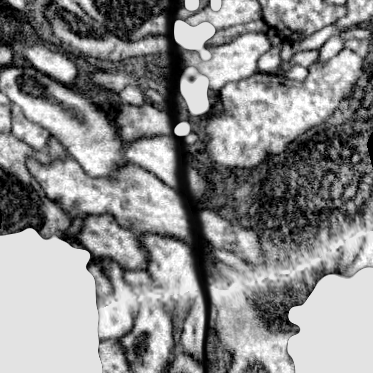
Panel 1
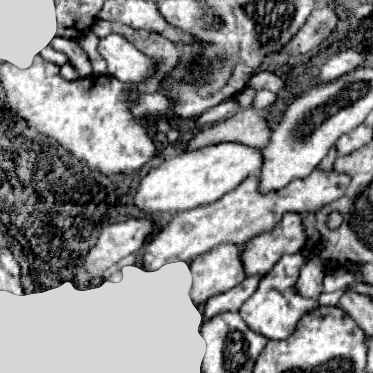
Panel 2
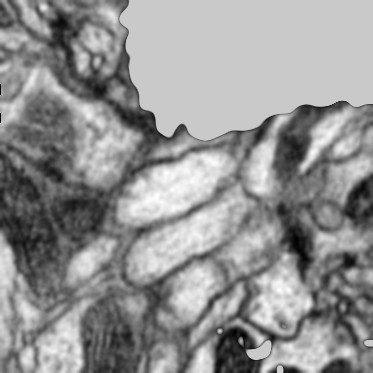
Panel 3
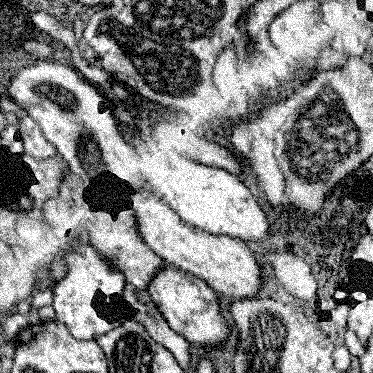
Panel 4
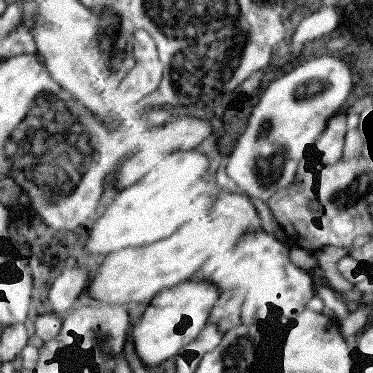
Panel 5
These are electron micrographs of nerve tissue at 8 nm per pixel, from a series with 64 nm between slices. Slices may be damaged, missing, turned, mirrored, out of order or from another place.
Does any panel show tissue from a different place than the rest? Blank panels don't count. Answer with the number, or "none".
none

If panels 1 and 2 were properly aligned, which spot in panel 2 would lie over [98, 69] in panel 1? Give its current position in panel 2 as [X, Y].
[298, 72]

